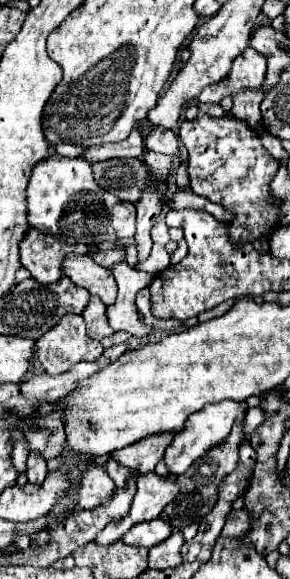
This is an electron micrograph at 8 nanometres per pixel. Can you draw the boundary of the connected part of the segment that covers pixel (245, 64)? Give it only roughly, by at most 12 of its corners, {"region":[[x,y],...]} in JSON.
{"region":[[240,54],[226,82],[206,86],[198,100],[220,102],[264,82],[266,58]]}

